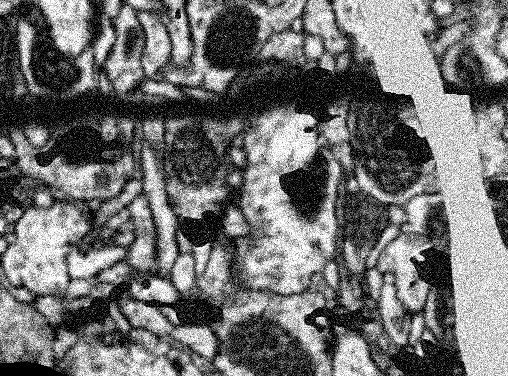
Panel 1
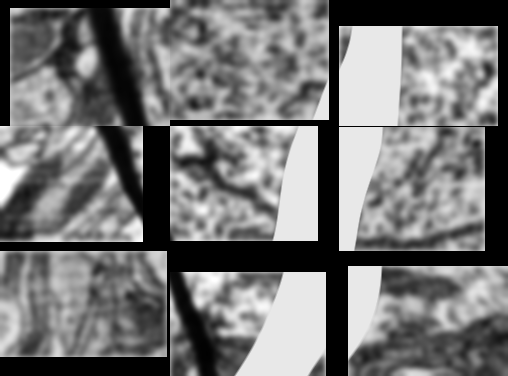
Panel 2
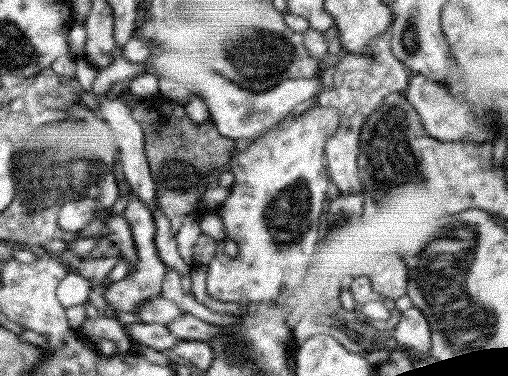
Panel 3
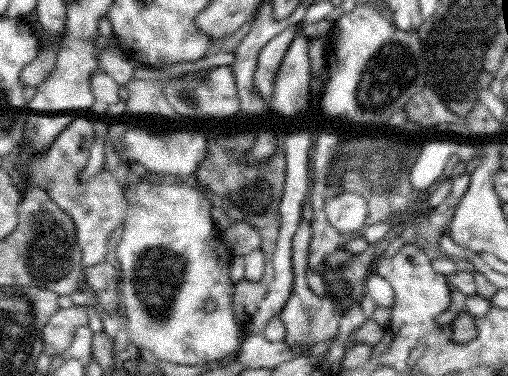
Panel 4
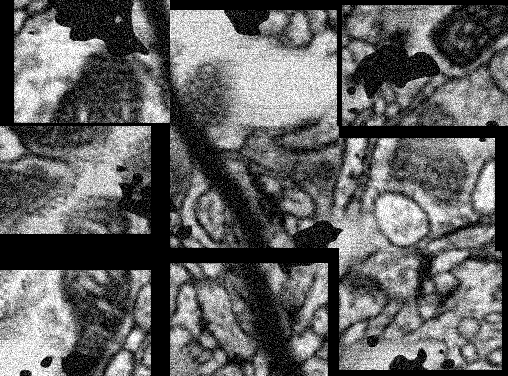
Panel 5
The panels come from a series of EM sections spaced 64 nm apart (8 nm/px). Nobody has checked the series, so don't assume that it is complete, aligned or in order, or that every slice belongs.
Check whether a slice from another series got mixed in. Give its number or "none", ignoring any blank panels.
2

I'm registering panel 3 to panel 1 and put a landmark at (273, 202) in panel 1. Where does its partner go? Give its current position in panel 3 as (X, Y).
(256, 217)

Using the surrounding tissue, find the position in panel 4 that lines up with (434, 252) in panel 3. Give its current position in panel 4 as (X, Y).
(15, 315)

